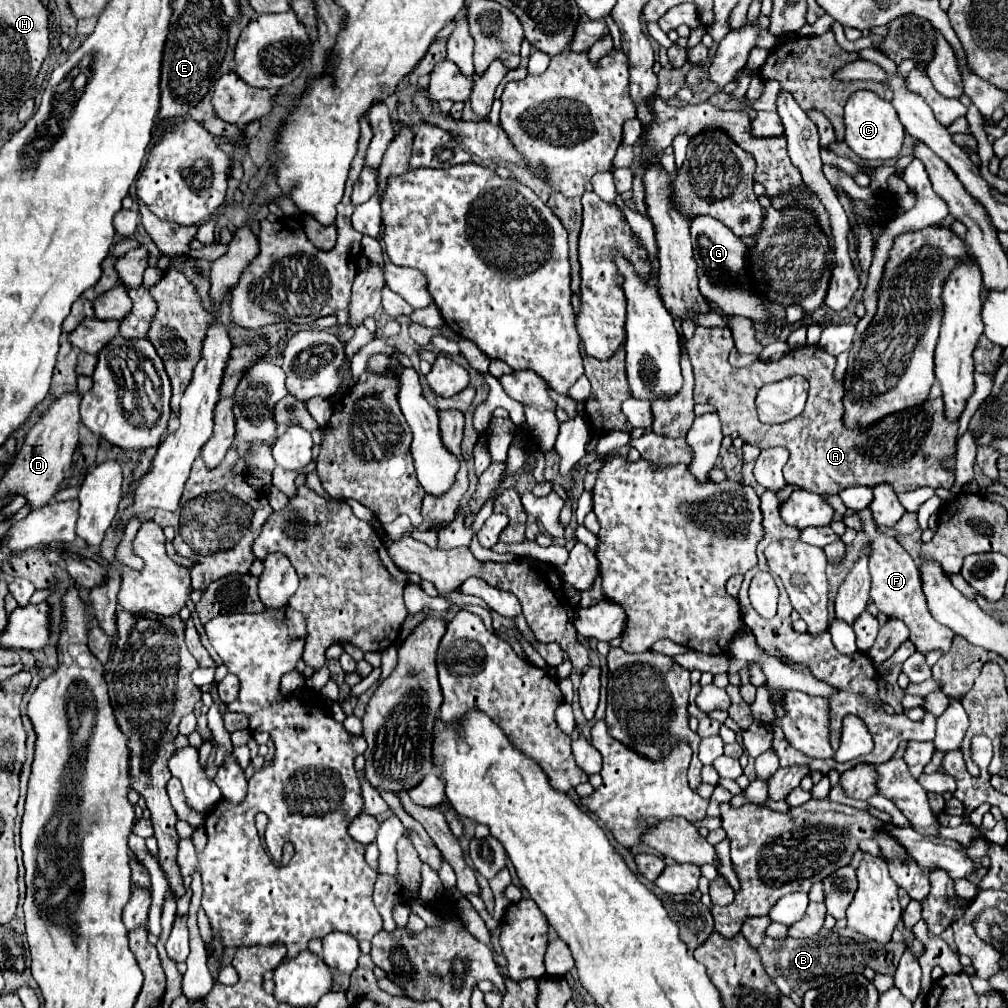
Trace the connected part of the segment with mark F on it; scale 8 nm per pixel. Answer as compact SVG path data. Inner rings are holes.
M863 508L861 512L857 512L857 516L861 518L863 532L869 536L867 556L869 556L869 572L871 572L871 602L877 606L879 612L887 614L889 618L897 618L905 622L905 626L911 632L909 640L915 644L919 654L927 656L929 652L935 652L935 650L941 654L947 654L951 648L953 630L945 628L931 616L927 602L925 602L925 594L921 590L921 578L919 578L919 568L915 560L899 544L897 538L881 532L877 524L873 524L873 514L869 508Z

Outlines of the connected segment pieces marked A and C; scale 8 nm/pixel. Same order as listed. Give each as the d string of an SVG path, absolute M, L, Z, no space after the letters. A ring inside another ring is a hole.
M697 326L695 336L687 342L689 358L693 364L693 372L695 372L695 402L715 406L715 410L721 418L723 436L737 432L743 438L743 442L757 446L761 450L773 448L773 446L787 448L789 460L785 464L785 480L789 484L795 484L797 488L805 488L805 490L817 492L817 494L837 494L839 490L849 488L849 486L873 488L875 484L881 484L881 482L893 484L895 492L913 492L921 486L933 486L933 488L951 488L953 486L953 482L955 482L953 474L945 472L939 462L941 462L941 458L949 458L955 452L955 436L959 430L959 420L945 420L945 406L943 406L941 396L935 400L925 400L923 404L907 408L903 412L891 414L867 432L847 430L841 422L843 386L833 380L835 358L831 354L827 354L819 346L803 346L797 350L789 350L777 362L757 360L755 364L751 364L747 368L733 368L727 362L731 346L733 346L733 336L731 336L729 328ZM795 374L801 374L809 382L809 398L805 404L805 412L801 412L799 416L795 416L793 420L783 422L783 424L761 424L757 418L755 404L753 404L757 390L769 382L779 382L779 380L795 376Z
M857 90L845 104L845 142L849 148L865 160L891 160L897 158L903 146L905 128L893 112L893 104L879 98L875 92Z

